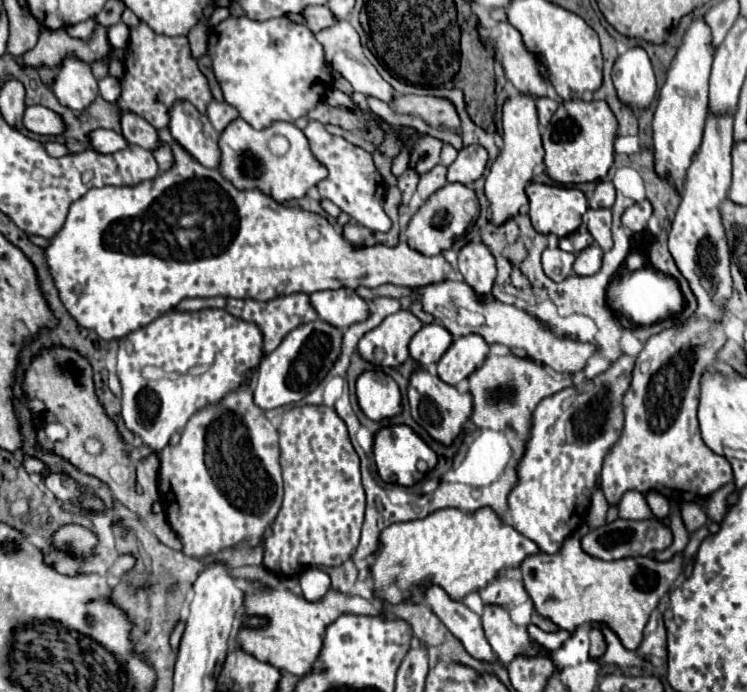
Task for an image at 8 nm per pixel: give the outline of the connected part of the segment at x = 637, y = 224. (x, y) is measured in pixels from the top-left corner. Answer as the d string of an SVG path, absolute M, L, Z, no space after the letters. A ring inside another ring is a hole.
M645 199L641 203L635 203L623 213L623 225L629 227L631 231L643 231L647 225L647 219L651 217L651 203Z

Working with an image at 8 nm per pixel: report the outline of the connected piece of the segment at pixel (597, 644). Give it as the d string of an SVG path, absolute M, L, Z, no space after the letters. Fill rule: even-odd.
M591 629L591 651L589 655L595 659L595 655L603 655L603 635L599 635L599 631Z

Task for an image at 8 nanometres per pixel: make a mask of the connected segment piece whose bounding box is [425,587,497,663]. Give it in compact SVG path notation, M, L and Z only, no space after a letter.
M429 587L425 603L447 625L447 629L463 643L467 653L479 661L497 663L491 645L483 633L483 623L477 613L467 609L461 601L451 601L441 587Z

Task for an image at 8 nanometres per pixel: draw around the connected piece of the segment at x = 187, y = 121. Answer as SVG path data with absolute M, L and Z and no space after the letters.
M175 101L169 107L169 133L195 161L217 169L219 133L211 127L207 115L199 113L189 101Z

